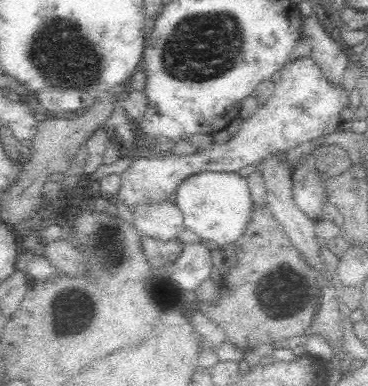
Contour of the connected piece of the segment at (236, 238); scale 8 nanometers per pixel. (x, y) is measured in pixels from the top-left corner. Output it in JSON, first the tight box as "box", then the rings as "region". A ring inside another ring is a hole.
{"box":[175,172,255,248],"region":[[[204,172],[192,176],[176,190],[175,196],[185,215],[185,228],[216,248],[239,242],[248,227],[254,225],[255,203],[249,180],[238,172]]]}

